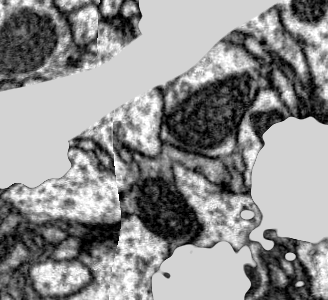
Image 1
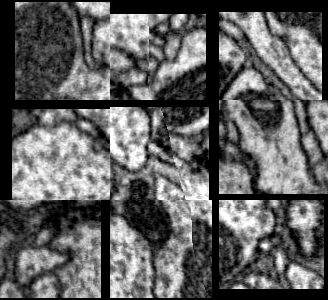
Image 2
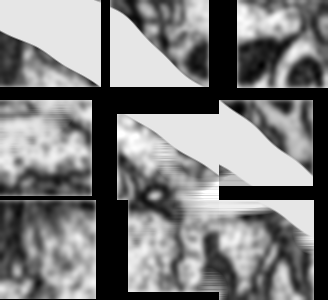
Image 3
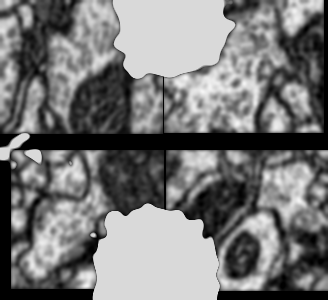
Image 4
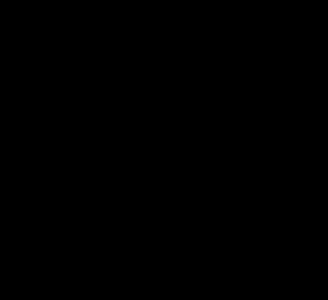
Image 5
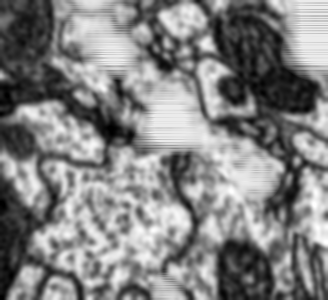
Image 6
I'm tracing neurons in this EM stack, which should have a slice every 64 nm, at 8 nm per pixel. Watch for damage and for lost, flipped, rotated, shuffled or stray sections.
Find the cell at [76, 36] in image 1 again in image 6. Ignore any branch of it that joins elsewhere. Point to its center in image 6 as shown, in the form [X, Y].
[80, 37]

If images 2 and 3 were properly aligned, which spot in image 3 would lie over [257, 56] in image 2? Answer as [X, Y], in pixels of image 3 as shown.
[321, 23]

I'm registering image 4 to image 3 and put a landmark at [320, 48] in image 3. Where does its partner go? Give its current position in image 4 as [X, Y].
[231, 225]

